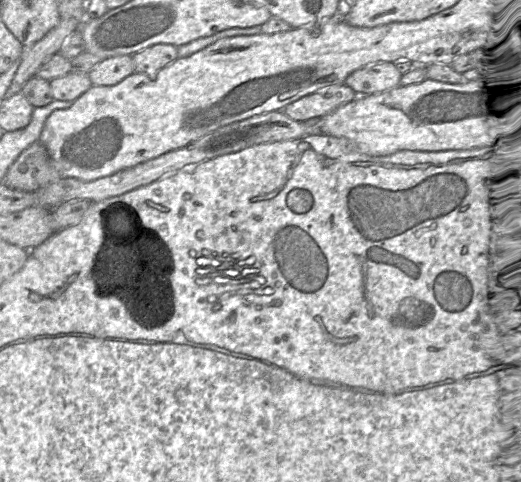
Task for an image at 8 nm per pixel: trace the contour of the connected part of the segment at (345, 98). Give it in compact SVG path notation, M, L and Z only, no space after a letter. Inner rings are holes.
M346 84L323 88L289 104L283 112L295 121L305 122L321 118L357 98L357 93Z

